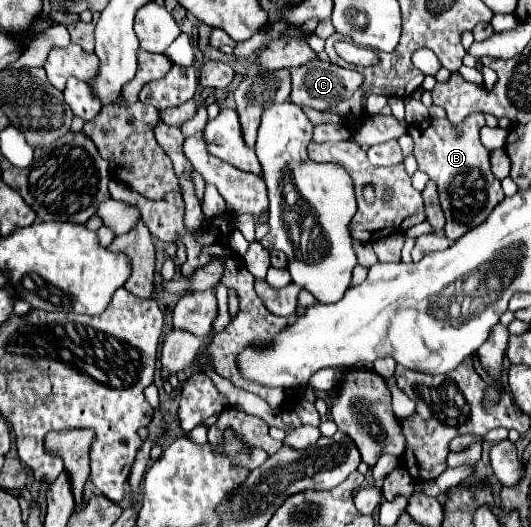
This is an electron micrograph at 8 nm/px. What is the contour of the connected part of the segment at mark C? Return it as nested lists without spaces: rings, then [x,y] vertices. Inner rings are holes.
[[[311,60],[305,66],[293,68],[291,80],[293,80],[293,90],[291,90],[289,100],[301,108],[309,106],[313,110],[329,110],[329,108],[337,106],[341,100],[349,100],[351,94],[363,84],[363,76],[359,72],[339,68],[339,66],[335,66],[331,62],[323,62],[323,60]]]

